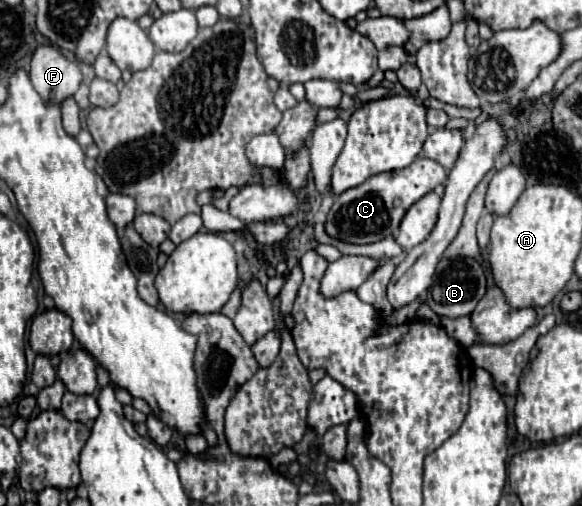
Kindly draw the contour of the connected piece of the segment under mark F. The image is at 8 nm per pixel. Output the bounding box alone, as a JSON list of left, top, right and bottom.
[29,46,81,104]

